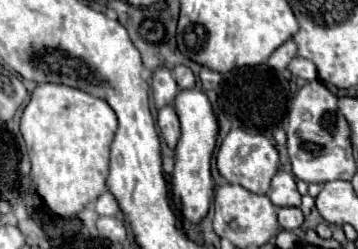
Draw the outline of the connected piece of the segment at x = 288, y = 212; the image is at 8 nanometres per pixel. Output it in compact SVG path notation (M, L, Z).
M280 207L276 209L276 213L278 213L278 223L282 225L282 229L294 231L304 223L304 215L298 207Z

